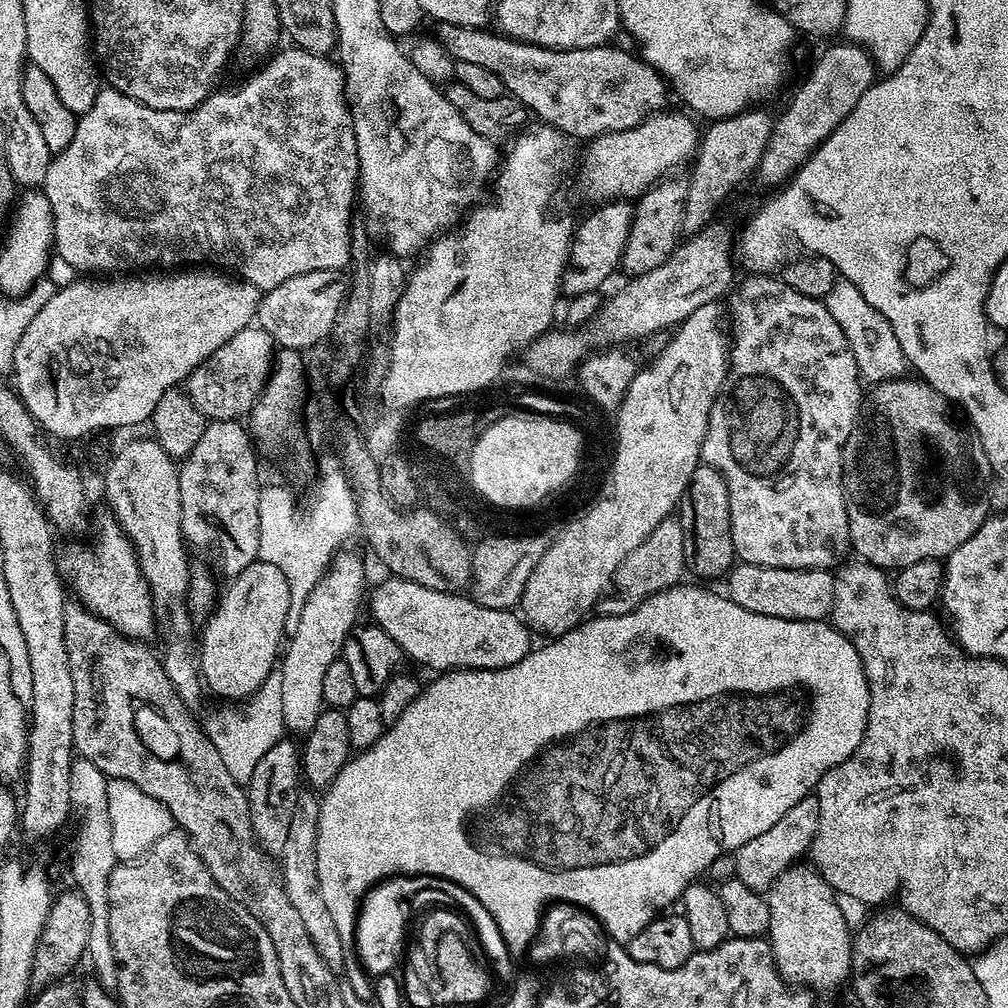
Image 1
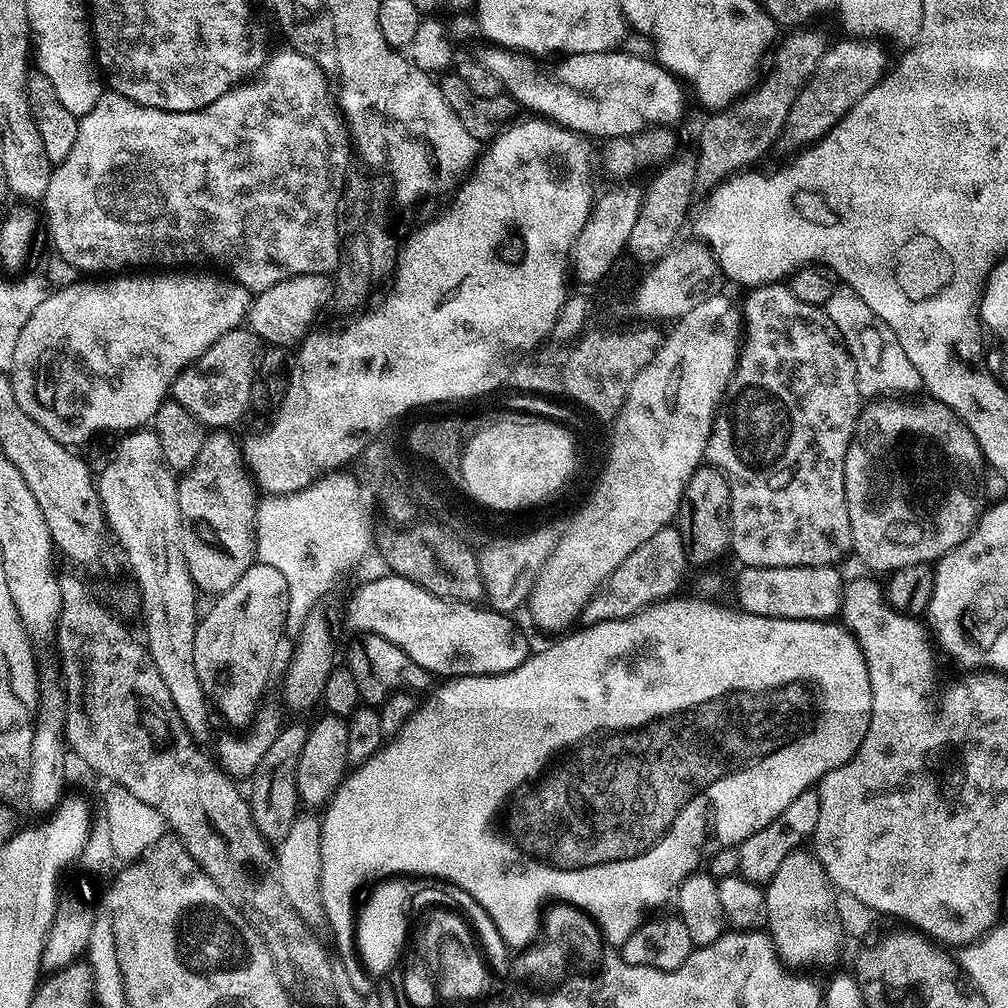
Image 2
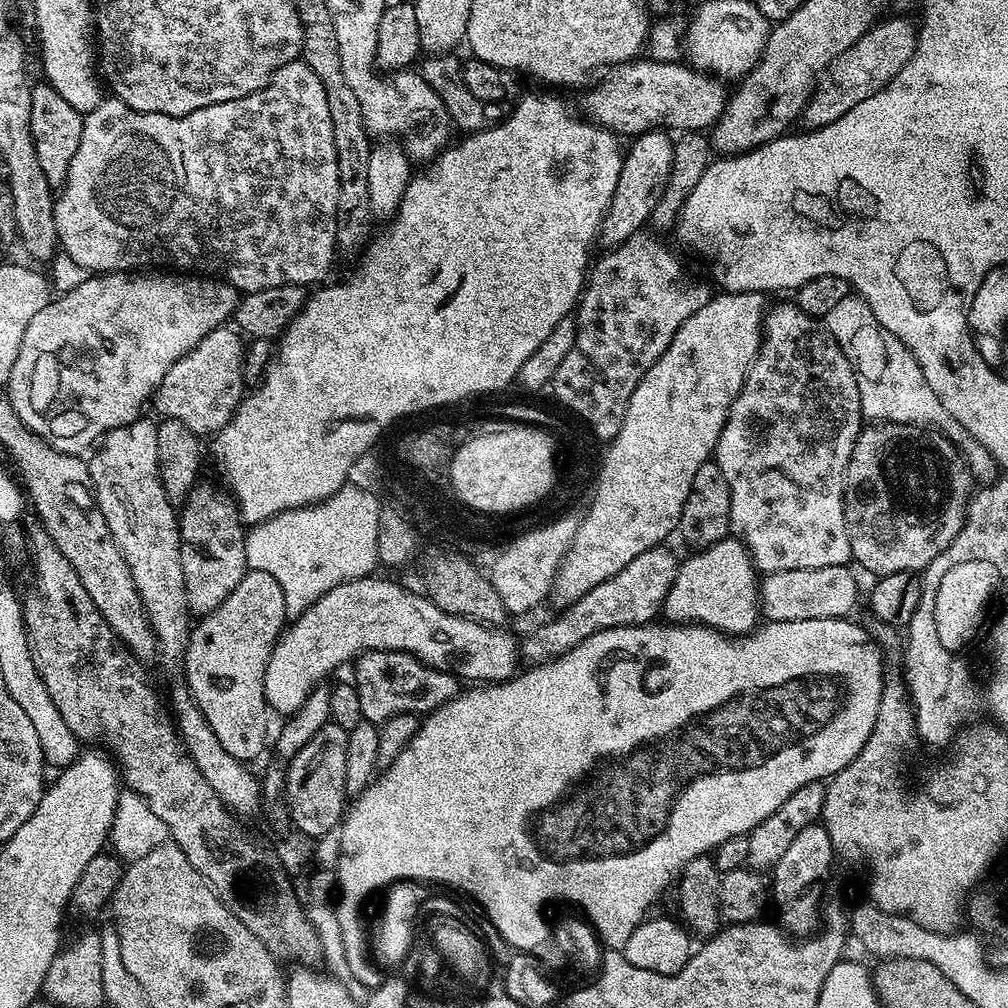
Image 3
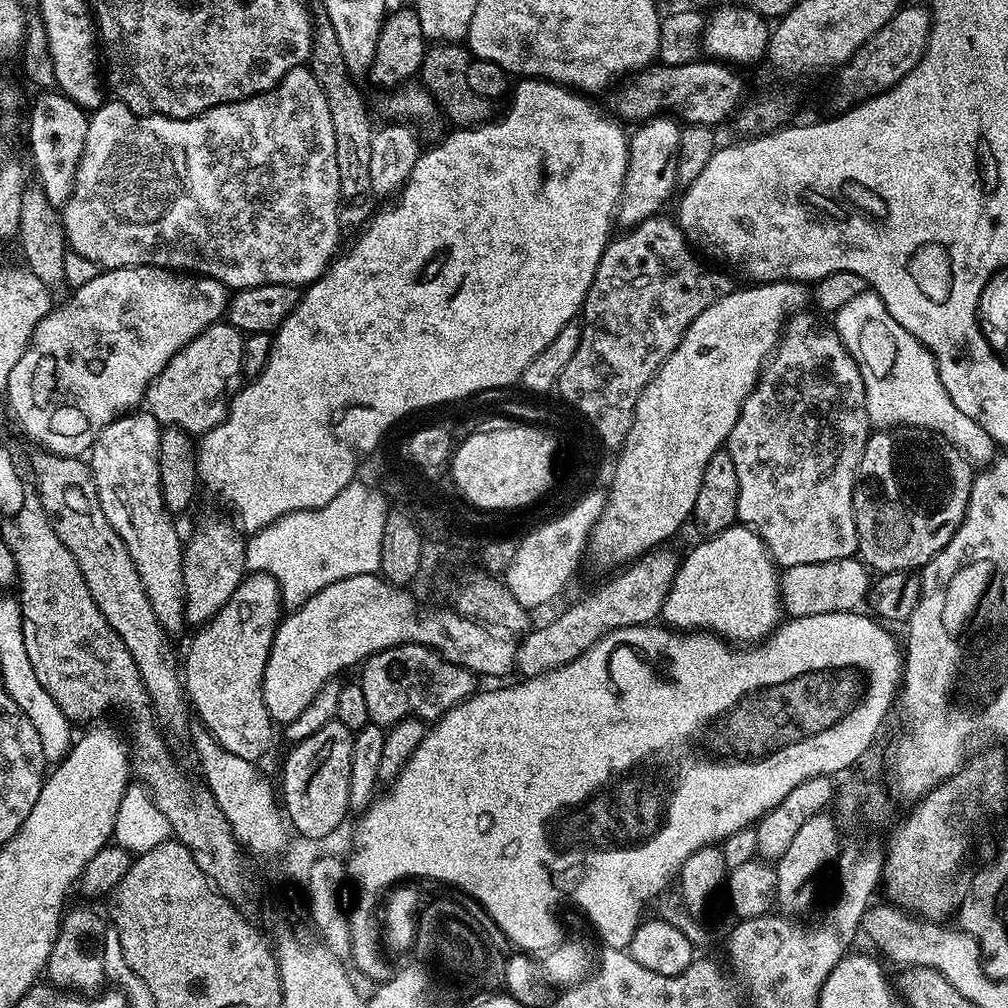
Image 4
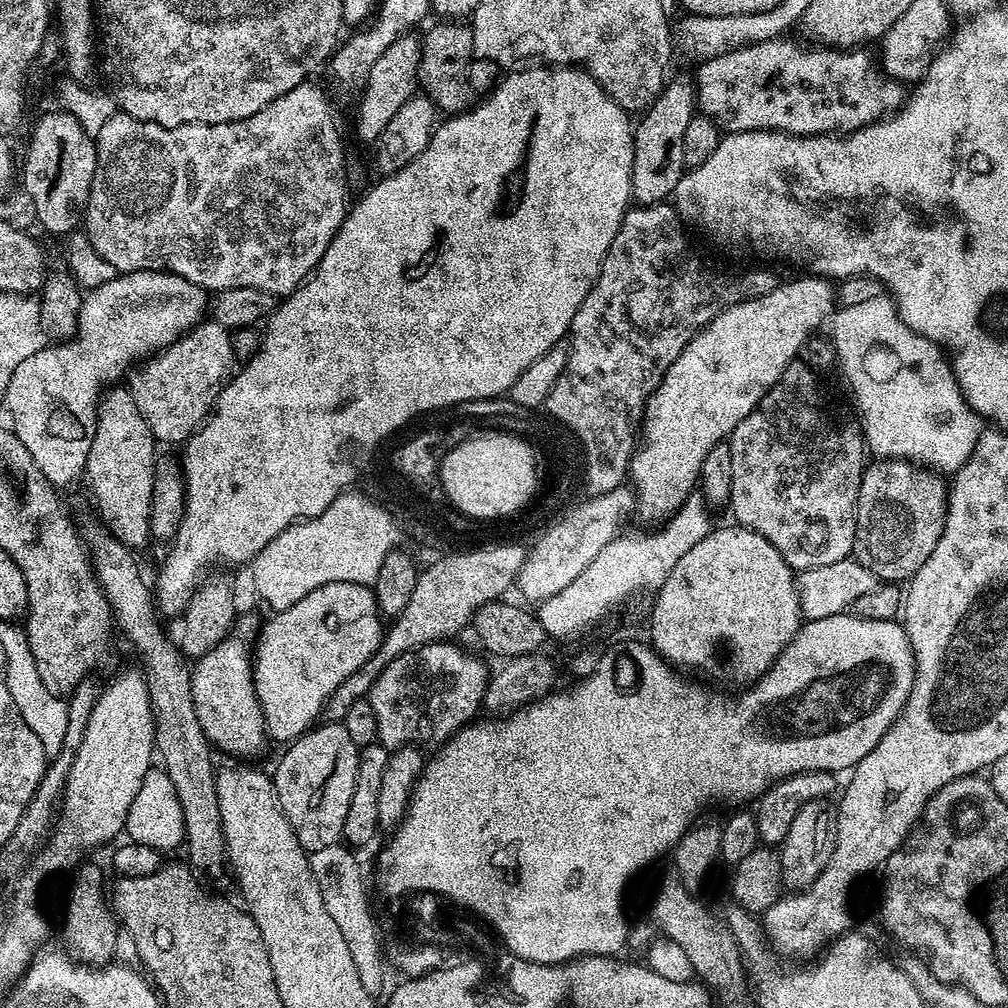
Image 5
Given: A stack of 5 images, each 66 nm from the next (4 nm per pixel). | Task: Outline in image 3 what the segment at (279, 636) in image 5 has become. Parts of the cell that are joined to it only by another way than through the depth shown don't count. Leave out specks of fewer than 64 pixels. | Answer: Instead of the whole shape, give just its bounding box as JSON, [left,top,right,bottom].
[265,578,522,714]

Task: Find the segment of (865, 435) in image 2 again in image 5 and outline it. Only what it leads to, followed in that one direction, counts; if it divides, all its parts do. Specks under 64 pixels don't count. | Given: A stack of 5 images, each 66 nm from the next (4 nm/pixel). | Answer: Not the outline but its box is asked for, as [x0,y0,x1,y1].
[852,458,949,582]

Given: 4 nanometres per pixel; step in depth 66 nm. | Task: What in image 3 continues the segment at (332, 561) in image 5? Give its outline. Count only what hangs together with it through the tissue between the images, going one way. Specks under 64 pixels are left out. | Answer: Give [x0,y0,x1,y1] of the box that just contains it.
[244,486,380,586]

